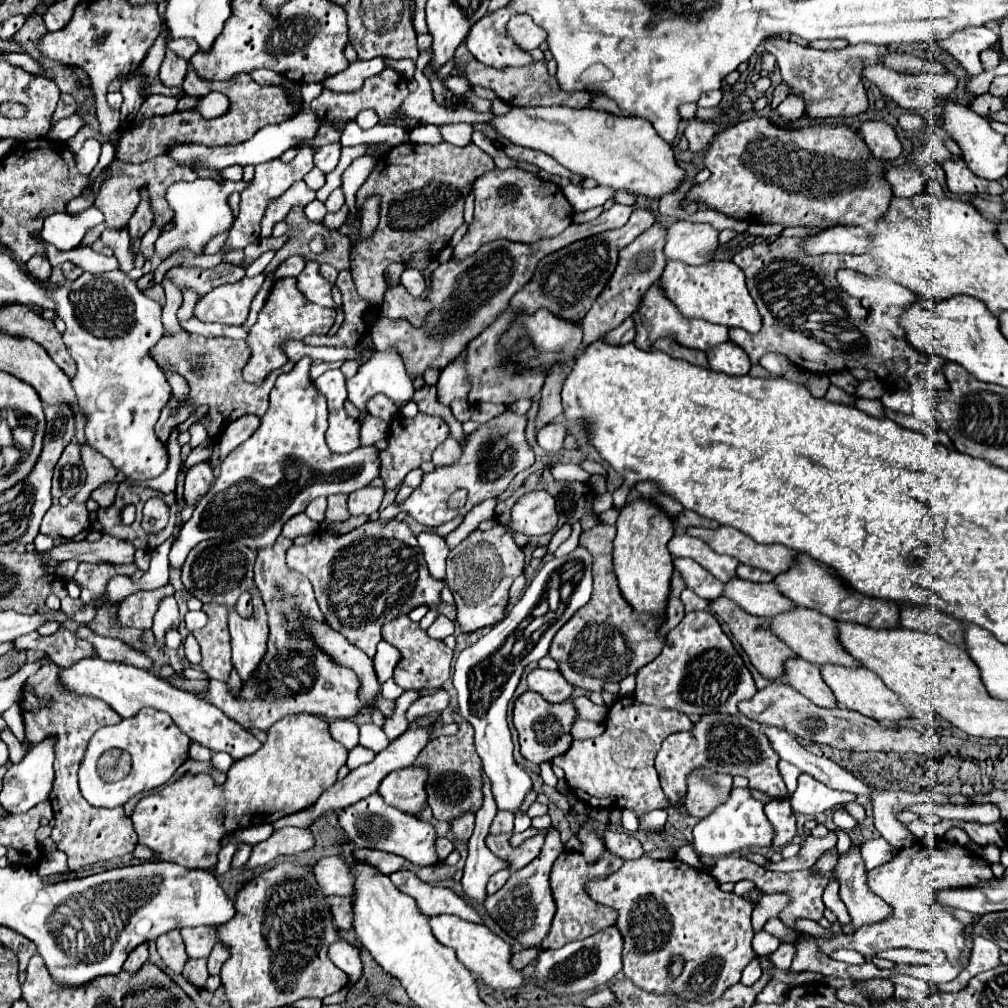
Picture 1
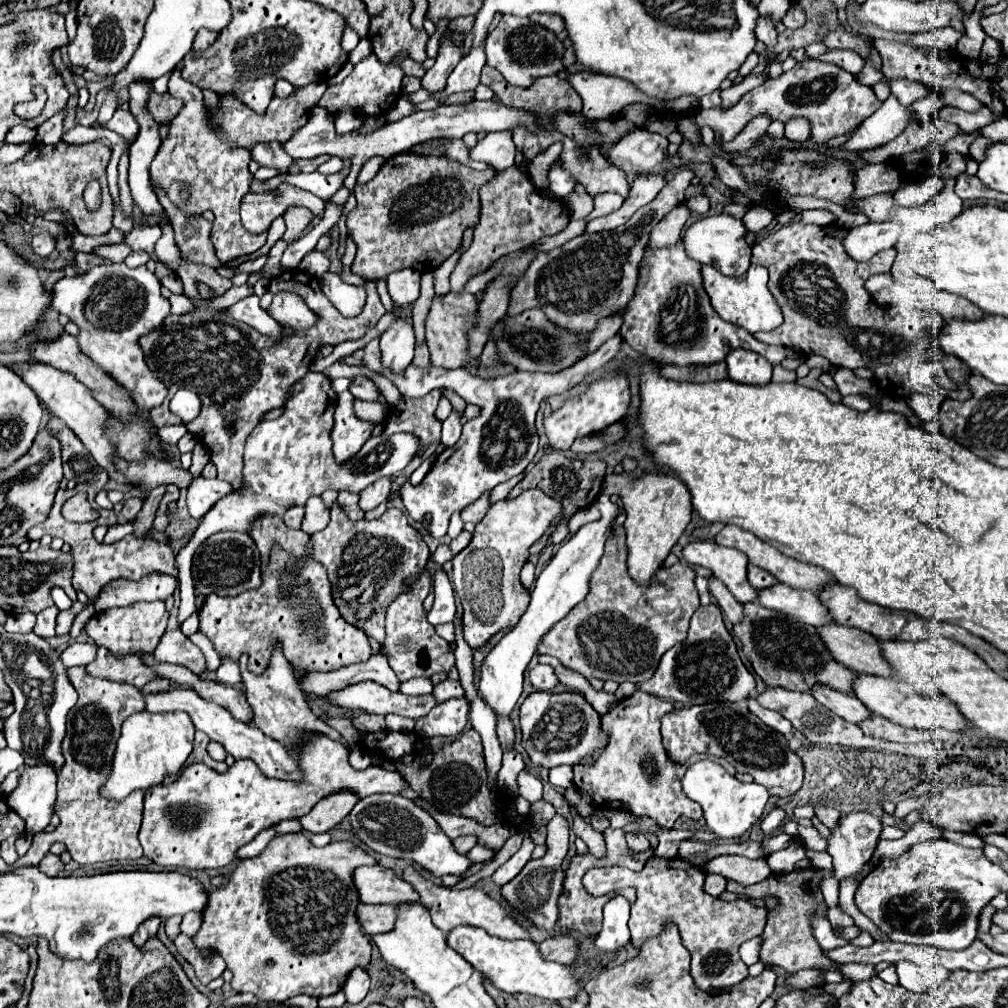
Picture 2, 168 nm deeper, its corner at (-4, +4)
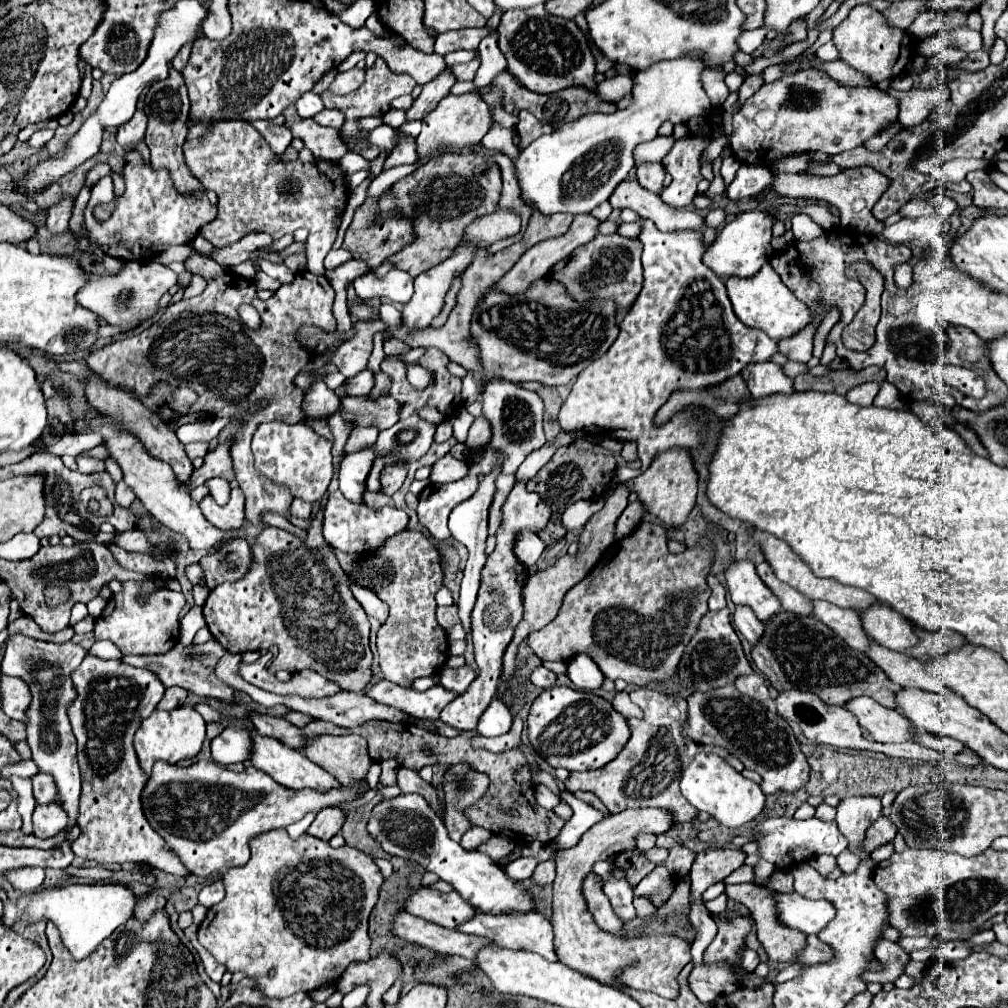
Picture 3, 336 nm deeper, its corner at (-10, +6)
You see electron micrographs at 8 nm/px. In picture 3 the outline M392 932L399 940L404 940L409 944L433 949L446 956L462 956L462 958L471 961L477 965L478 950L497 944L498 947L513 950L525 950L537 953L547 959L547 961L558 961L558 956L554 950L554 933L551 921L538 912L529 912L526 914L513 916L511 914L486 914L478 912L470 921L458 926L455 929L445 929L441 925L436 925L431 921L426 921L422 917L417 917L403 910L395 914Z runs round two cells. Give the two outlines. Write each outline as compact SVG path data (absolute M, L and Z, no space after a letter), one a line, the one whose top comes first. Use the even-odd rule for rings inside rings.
M403 910L395 914L392 932L399 940L433 949L446 956L462 956L477 965L478 950L491 946L487 937L469 935L455 929L445 929L422 917Z
M478 912L470 921L458 926L457 930L462 931L462 933L469 933L469 935L487 937L490 942L497 944L498 947L530 951L541 955L547 961L558 961L558 956L554 950L554 933L551 921L548 921L538 912L529 912L518 916Z

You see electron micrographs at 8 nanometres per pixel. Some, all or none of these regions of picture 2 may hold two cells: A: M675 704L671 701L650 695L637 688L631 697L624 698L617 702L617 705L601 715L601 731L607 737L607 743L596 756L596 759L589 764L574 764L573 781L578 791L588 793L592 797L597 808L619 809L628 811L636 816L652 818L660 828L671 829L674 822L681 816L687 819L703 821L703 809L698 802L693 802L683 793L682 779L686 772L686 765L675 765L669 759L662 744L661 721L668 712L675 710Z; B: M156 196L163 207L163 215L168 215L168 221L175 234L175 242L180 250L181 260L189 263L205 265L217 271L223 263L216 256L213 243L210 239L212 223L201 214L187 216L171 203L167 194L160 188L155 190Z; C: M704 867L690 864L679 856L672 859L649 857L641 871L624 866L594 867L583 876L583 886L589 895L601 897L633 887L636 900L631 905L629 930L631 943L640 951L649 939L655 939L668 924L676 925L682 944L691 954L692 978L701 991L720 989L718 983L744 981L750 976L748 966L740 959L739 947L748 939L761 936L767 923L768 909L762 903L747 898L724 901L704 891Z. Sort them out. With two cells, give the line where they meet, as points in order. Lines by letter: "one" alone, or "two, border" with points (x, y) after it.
A: one
B: one
C: one

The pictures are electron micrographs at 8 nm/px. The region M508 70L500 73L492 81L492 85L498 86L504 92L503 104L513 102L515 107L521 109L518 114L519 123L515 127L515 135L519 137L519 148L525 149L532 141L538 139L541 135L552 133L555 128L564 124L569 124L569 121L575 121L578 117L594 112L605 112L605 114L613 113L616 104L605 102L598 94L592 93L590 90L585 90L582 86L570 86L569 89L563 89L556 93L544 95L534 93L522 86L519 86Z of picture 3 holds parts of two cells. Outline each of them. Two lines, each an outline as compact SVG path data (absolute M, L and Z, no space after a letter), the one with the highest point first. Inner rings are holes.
M504 70L492 81L492 85L498 86L504 92L503 104L513 102L518 109L532 113L543 124L549 124L553 128L569 124L569 121L575 121L578 117L585 116L588 113L605 112L605 114L609 114L617 110L616 104L605 102L598 94L585 90L582 86L570 86L569 89L544 95L519 86L512 76L513 74L510 74L508 70Z
M521 110L518 114L519 123L515 127L515 135L519 137L519 148L525 149L532 141L538 139L541 135L552 133L555 128L549 124L543 124L539 119L529 113L528 111Z

